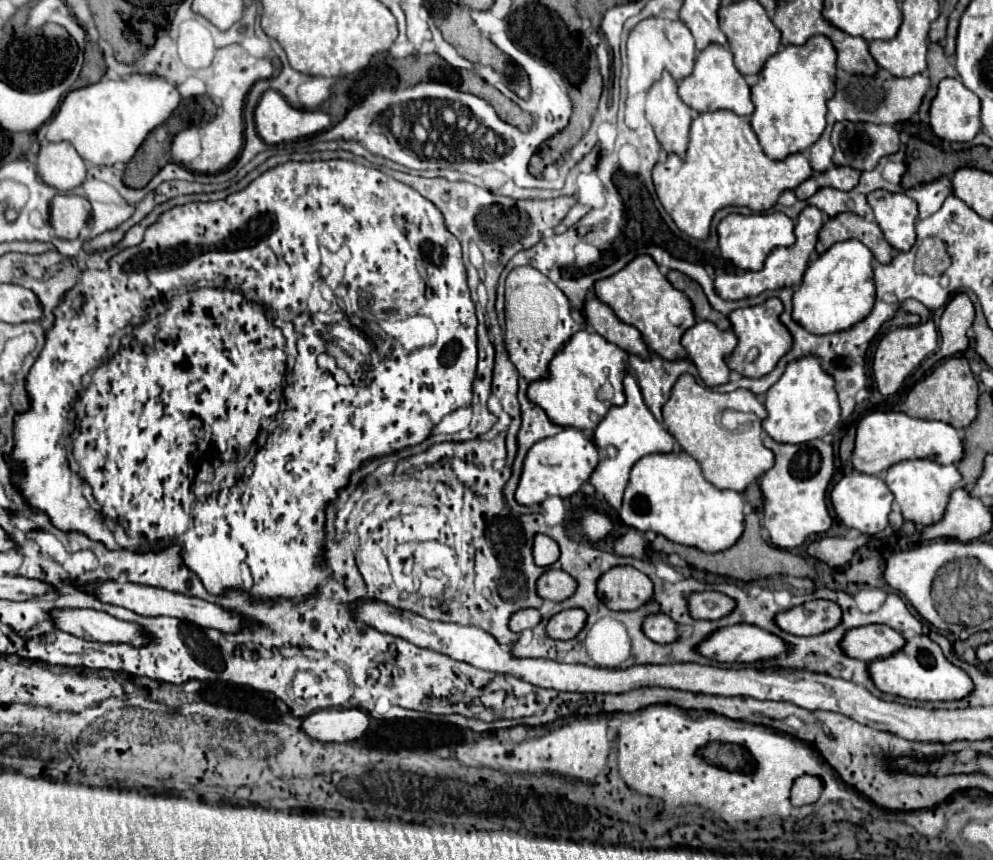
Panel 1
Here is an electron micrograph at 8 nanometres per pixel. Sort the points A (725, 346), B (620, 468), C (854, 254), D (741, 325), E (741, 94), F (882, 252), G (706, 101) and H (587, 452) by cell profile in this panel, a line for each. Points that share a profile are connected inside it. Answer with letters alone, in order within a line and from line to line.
A
B
C
D
E G
F
H

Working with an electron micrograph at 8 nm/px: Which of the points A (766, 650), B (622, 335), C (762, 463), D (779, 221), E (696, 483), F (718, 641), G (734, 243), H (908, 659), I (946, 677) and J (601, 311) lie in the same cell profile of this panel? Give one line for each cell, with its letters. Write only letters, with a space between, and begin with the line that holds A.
A F
B J
C
D G
E
H I

